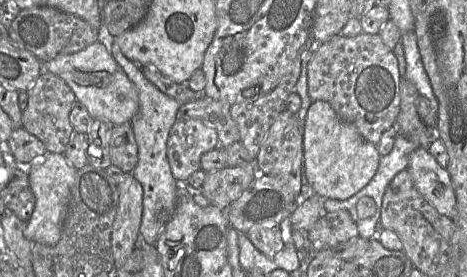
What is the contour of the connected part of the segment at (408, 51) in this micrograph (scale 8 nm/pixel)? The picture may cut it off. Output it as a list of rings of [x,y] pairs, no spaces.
[[[414,31],[402,34],[400,41],[405,56],[405,77],[415,85],[420,95],[429,101],[431,112],[437,115],[438,100],[425,71]]]

